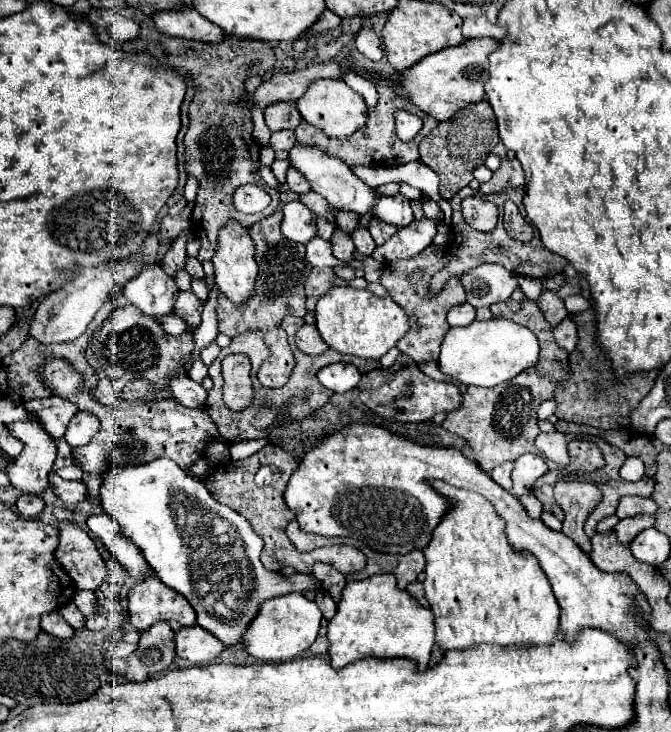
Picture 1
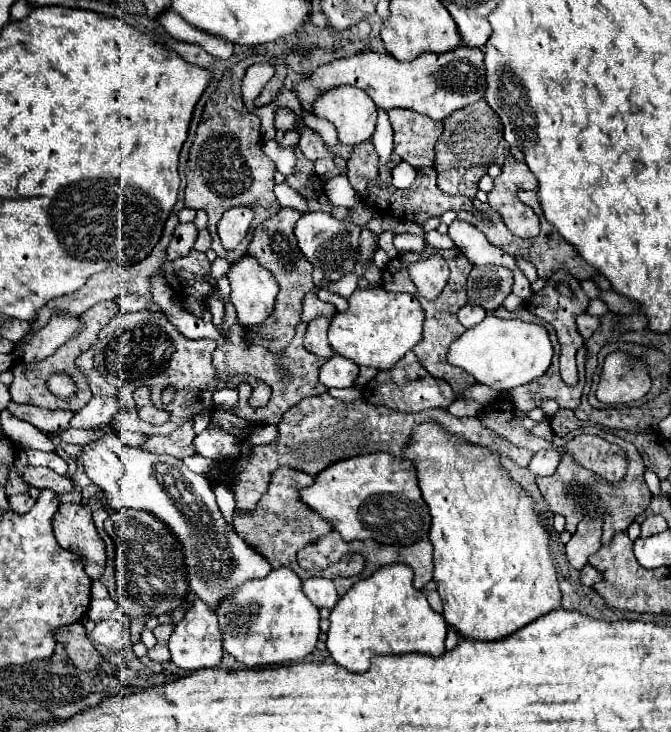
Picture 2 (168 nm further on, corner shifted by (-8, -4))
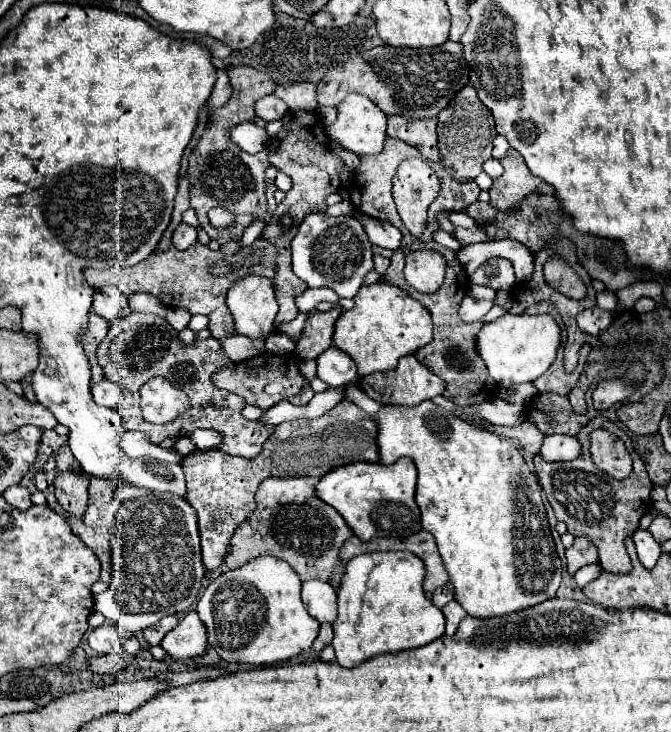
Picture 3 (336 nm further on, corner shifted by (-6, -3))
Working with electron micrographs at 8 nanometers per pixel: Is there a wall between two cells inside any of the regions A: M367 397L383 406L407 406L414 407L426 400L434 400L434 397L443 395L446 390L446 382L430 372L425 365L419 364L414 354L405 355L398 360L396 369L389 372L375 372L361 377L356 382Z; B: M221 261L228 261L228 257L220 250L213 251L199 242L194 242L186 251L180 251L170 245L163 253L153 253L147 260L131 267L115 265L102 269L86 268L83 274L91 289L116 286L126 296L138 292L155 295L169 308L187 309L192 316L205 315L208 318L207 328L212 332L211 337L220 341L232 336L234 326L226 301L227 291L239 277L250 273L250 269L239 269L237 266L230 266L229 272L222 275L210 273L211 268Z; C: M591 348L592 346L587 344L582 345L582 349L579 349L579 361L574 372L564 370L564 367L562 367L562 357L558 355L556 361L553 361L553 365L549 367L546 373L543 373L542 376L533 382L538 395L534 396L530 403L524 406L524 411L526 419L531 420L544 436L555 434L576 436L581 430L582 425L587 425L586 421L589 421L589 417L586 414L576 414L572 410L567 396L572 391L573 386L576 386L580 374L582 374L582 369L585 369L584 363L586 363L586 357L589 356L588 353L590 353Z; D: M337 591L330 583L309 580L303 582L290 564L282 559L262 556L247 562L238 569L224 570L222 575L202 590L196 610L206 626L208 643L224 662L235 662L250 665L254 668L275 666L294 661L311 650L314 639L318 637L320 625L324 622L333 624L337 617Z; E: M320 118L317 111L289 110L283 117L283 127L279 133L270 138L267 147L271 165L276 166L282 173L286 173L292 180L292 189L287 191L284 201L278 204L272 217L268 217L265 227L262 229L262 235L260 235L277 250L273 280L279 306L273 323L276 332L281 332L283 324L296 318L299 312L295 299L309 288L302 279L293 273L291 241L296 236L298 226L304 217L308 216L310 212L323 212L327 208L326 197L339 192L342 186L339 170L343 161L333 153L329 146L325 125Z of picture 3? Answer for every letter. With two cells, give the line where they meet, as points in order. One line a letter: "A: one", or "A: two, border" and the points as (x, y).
A: one
B: one
C: two, border (538, 394), (541, 392), (555, 392), (566, 396)
D: two, border (302, 581), (300, 585), (300, 598), (307, 612), (321, 623)
E: one

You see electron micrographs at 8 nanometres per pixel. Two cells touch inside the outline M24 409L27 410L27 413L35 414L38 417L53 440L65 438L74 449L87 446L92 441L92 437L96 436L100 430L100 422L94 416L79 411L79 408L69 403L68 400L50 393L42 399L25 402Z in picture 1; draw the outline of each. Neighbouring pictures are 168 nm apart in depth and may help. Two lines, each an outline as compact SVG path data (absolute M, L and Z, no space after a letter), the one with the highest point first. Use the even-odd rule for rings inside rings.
M50 393L42 399L25 402L24 409L27 410L27 413L38 417L53 440L64 438L69 422L79 412L76 405Z
M83 411L76 413L76 417L69 422L64 438L68 444L76 449L87 446L100 430L100 422L94 416Z

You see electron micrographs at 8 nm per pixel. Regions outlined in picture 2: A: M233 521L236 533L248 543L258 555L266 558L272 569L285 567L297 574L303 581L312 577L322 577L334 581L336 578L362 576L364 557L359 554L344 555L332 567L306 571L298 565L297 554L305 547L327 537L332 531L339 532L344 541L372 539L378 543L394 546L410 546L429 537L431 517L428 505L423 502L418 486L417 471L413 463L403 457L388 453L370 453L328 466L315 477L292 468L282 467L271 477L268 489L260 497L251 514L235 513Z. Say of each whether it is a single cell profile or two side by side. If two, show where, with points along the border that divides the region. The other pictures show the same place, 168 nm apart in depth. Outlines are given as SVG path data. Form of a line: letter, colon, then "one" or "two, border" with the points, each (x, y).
A: two, border (315, 477), (312, 483), (299, 492), (299, 497), (319, 515), (326, 518), (333, 530)

